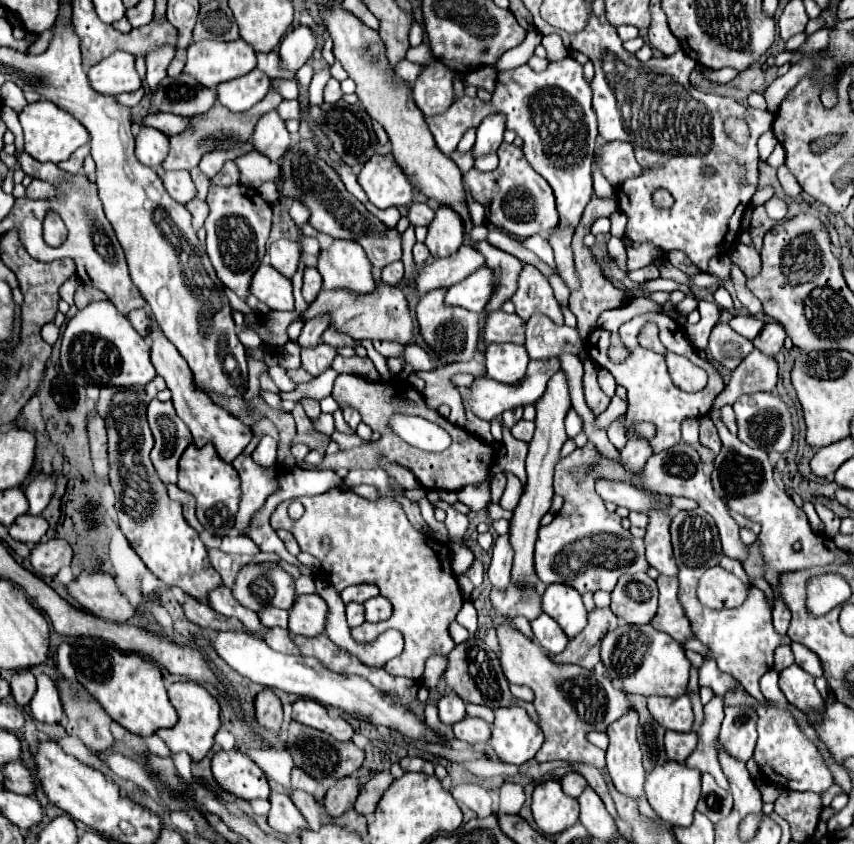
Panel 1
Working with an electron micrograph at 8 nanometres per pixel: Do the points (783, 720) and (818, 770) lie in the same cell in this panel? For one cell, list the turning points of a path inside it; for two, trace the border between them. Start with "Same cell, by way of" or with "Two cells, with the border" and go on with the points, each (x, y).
Same cell, by way of (800, 747)

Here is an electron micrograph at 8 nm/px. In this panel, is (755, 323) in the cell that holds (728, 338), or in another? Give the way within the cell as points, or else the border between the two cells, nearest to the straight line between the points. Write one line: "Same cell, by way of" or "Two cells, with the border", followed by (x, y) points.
Two cells, with the border (728, 320), (730, 327), (732, 327), (732, 329), (734, 329), (736, 333), (743, 335), (744, 337), (746, 337), (746, 339), (749, 339), (752, 342)

